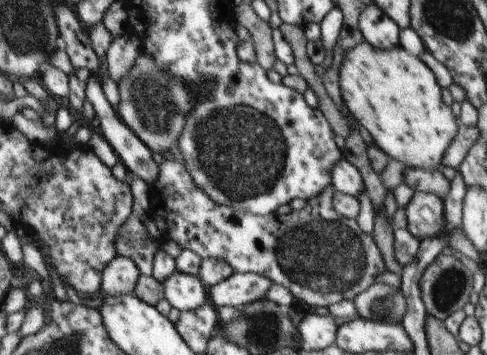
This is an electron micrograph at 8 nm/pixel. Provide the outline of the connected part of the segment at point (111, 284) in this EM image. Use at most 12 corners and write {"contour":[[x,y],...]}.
{"contour":[[117,256],[103,273],[101,292],[133,294],[139,275]]}

